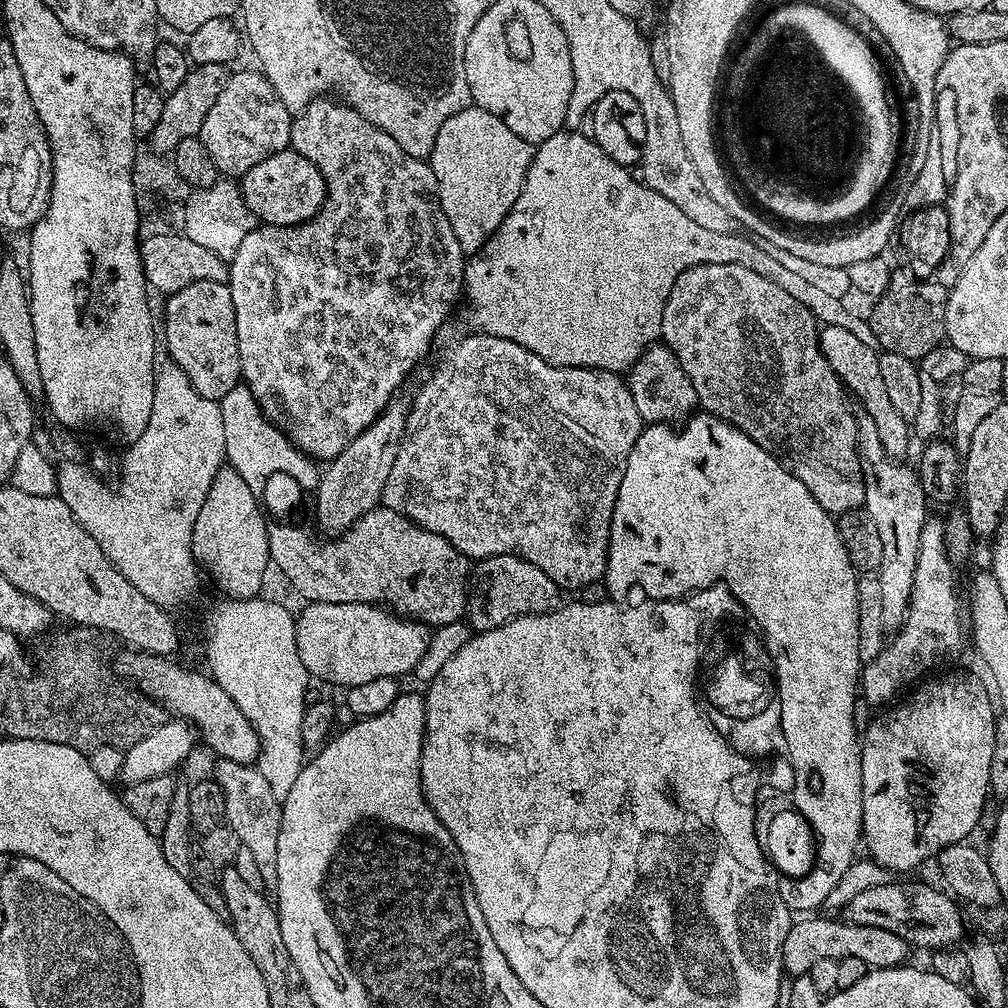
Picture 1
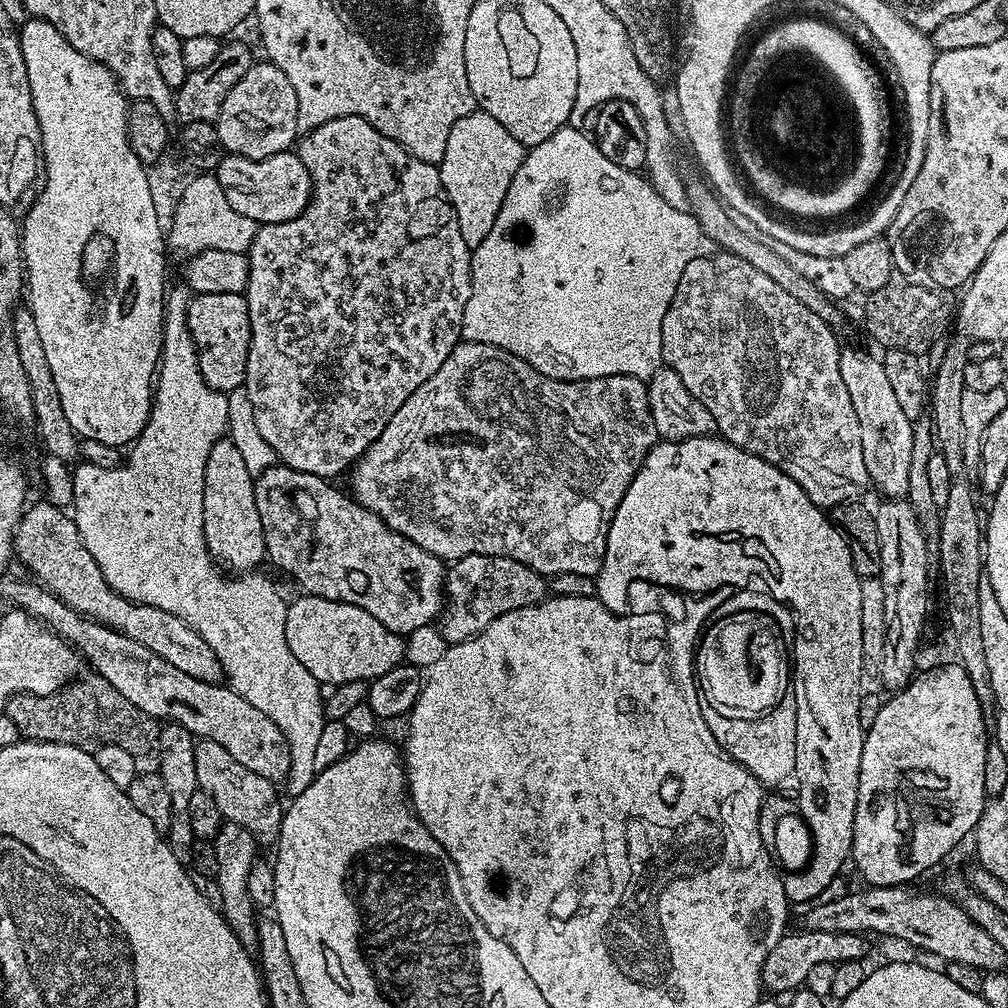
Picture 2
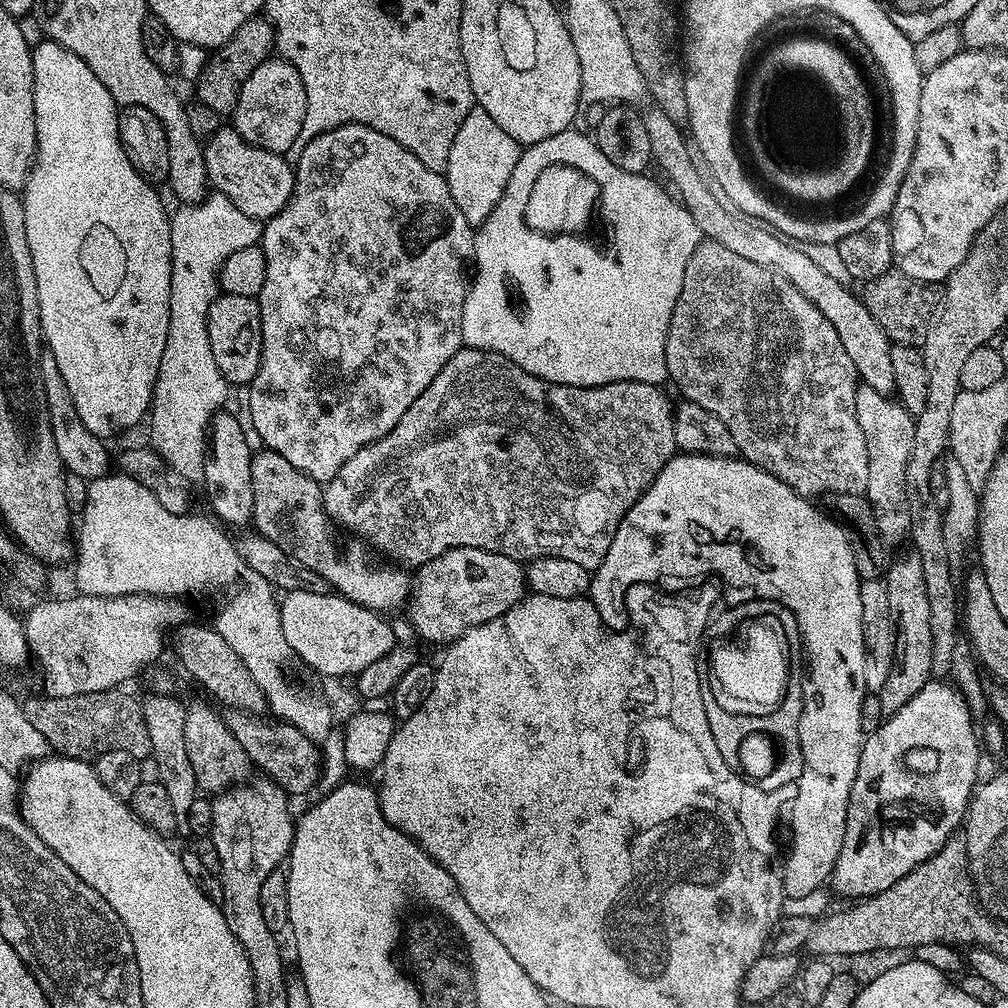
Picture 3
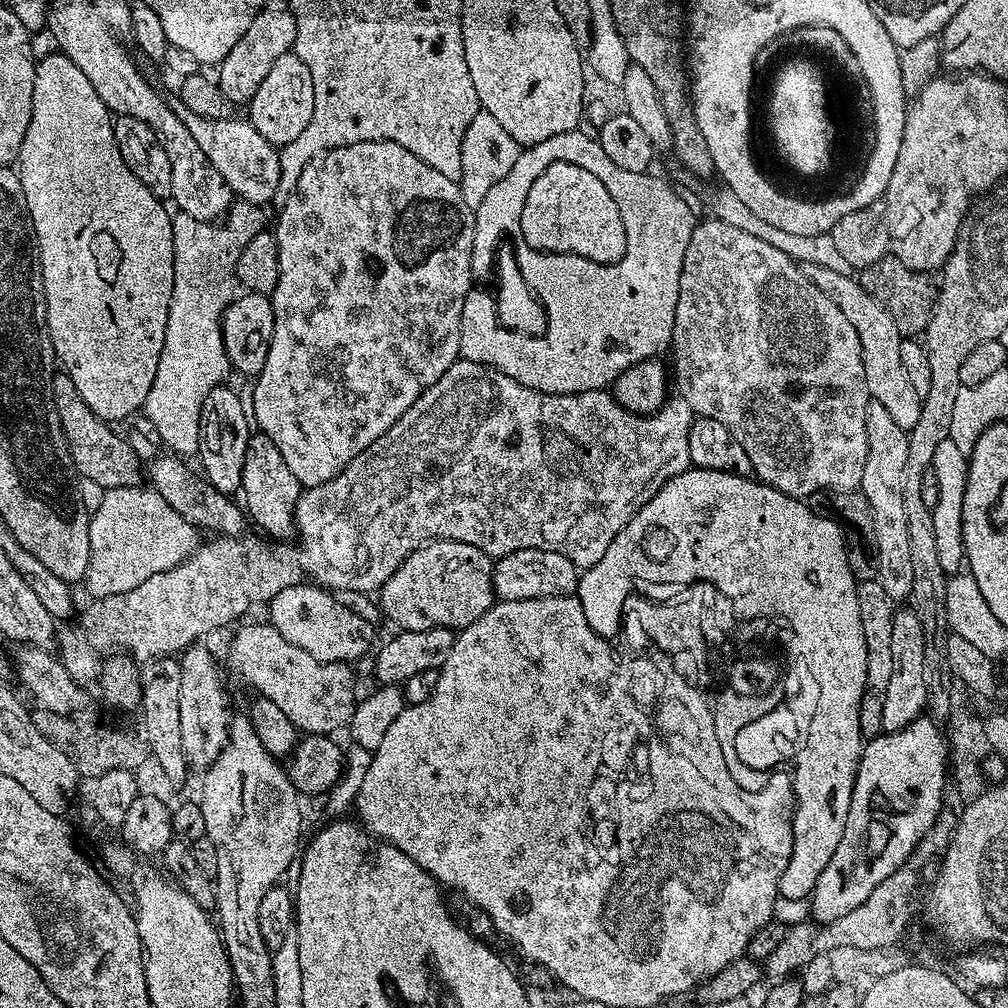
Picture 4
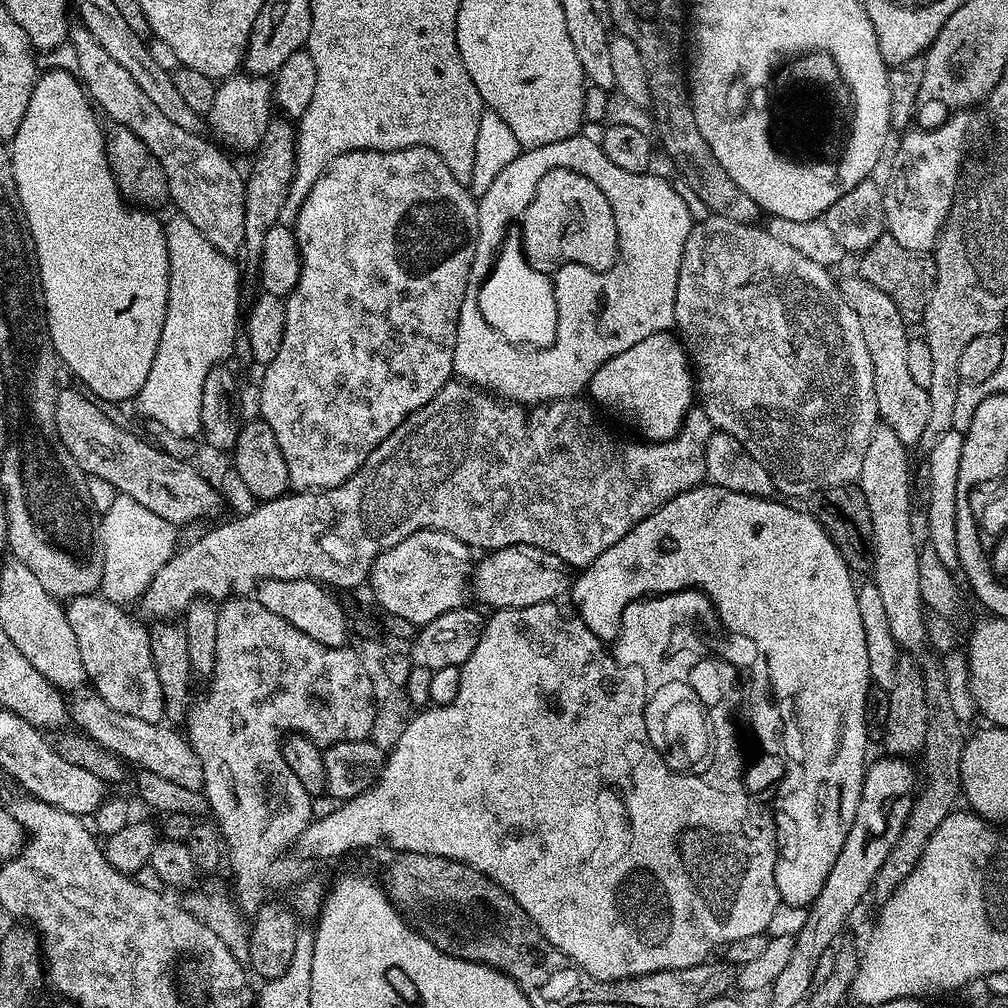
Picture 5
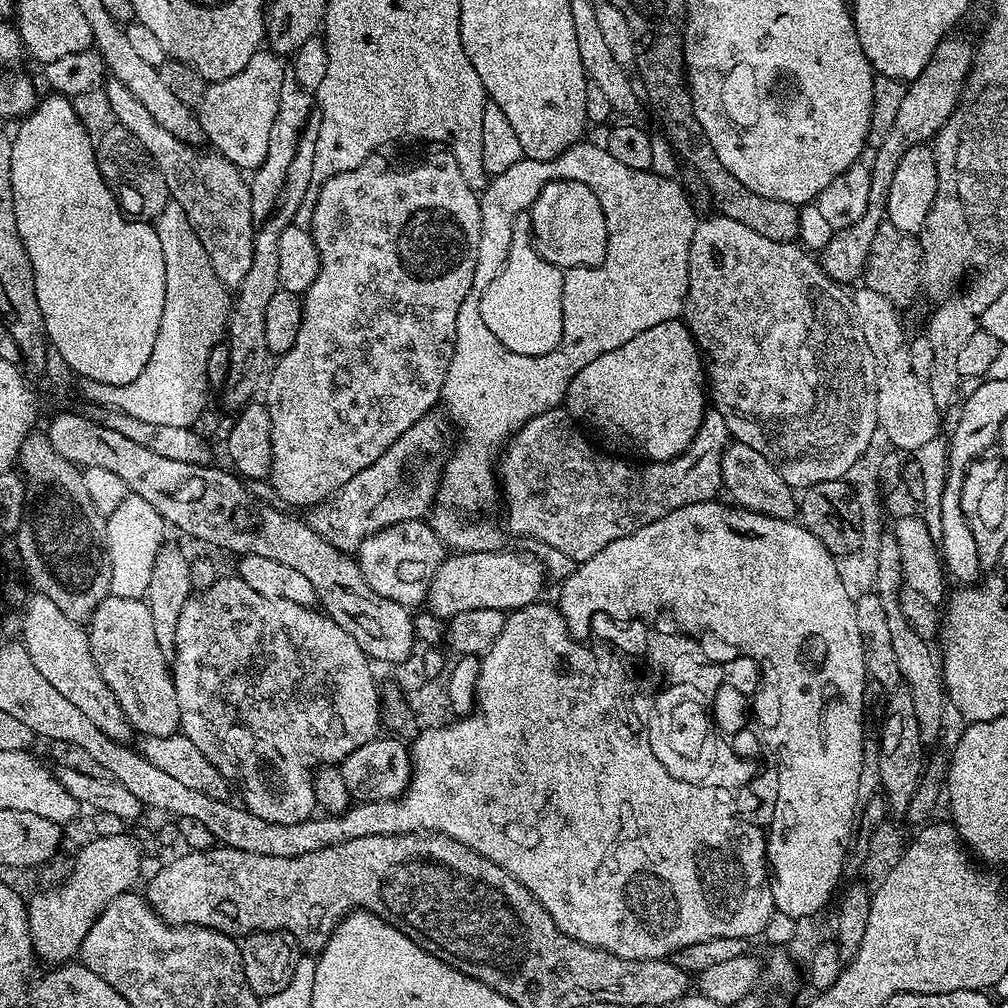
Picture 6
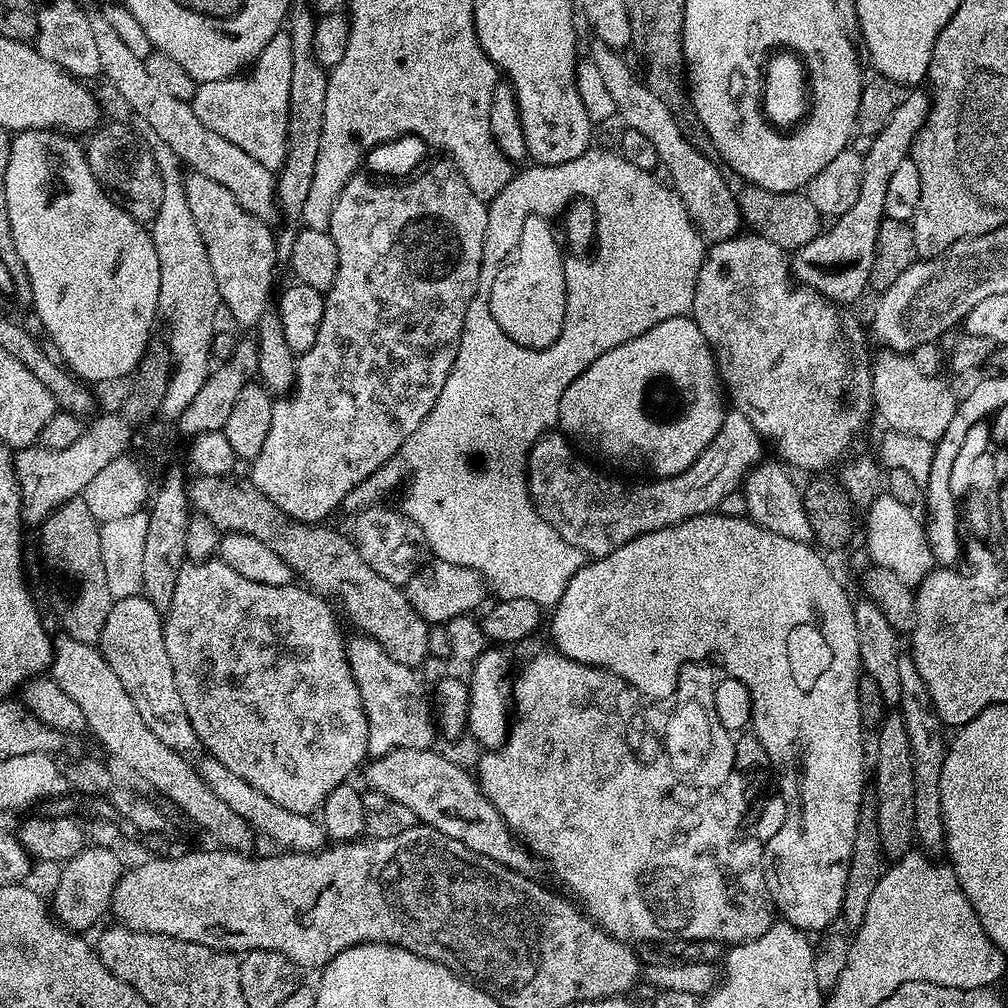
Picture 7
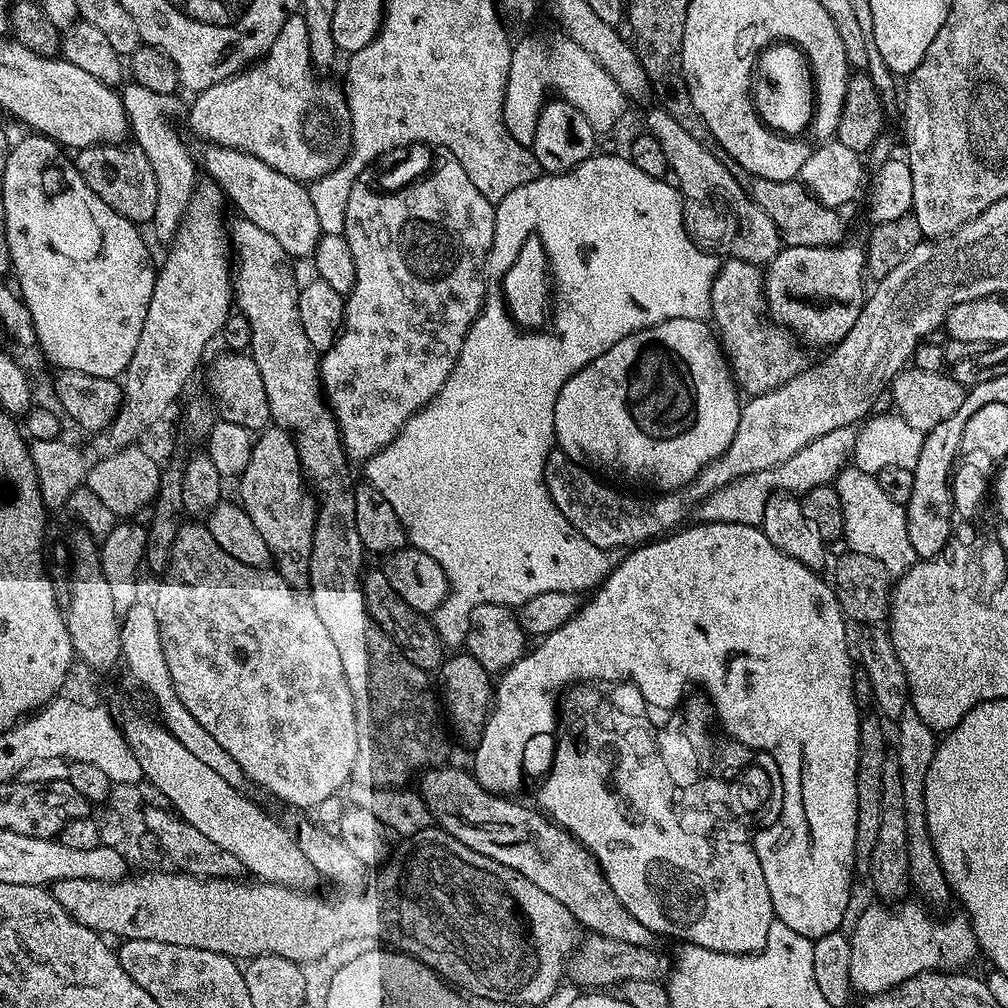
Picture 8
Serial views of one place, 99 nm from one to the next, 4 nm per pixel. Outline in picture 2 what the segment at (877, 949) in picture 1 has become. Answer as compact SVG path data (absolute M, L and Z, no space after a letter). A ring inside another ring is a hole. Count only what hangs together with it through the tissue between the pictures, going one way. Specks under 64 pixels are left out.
M799 930L800 932L789 931L766 954L766 962L762 966L760 982L763 991L768 994L780 994L776 992L786 992L792 994L807 981L810 969L823 964L845 964L851 960L863 961L864 955L869 955L870 944L864 941L865 937L859 932L835 932L826 934L825 932L810 932Z

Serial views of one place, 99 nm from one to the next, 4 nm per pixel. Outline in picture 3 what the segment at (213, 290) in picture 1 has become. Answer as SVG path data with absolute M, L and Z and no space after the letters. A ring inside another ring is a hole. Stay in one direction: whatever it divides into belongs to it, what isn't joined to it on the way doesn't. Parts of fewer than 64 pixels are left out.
M220 294L208 308L208 333L210 350L214 350L214 362L229 385L247 386L254 374L258 374L262 354L262 314L257 297L242 294Z

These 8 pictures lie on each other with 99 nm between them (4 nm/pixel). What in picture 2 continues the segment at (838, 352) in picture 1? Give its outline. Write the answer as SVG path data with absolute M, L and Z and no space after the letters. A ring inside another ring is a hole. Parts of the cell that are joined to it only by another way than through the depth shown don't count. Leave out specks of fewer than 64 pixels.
M841 347L838 368L842 370L842 382L850 393L854 414L858 414L858 430L862 430L862 459L866 462L869 481L884 498L907 497L910 486L910 454L914 451L914 423L906 418L897 403L888 375L880 358L860 348Z

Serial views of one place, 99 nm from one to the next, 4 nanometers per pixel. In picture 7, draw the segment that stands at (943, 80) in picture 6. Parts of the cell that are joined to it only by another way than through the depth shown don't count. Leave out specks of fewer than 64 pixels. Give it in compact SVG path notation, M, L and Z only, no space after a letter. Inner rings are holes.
M912 90L908 97L901 99L896 105L894 114L890 114L890 122L874 138L874 146L863 153L864 173L862 187L858 190L858 202L846 210L846 214L835 217L831 221L832 229L821 231L819 236L804 244L791 257L790 271L803 287L813 288L828 300L848 302L856 300L869 287L870 270L874 266L874 254L878 242L878 230L886 219L886 186L890 182L890 174L896 167L909 159L912 143L922 130L928 117L930 96L927 91Z

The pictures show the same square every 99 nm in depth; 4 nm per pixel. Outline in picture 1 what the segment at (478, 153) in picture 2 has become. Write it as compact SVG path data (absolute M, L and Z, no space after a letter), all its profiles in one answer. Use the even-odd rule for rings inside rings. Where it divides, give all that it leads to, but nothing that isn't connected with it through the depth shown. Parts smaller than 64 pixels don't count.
M469 106L466 110L458 110L458 114L442 122L438 138L434 138L430 163L436 179L436 196L454 230L454 238L458 238L458 246L462 246L464 253L479 253L481 246L495 234L498 226L502 226L506 214L512 212L528 173L529 159L530 145L518 138L518 134L514 134L514 130L510 130L510 126L502 122L502 118L486 110Z

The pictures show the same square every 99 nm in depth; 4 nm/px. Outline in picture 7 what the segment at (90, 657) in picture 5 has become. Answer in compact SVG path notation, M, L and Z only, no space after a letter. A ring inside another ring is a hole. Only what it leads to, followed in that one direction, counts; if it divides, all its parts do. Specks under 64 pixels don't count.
M128 596L113 603L110 614L106 614L106 626L102 626L98 649L110 664L111 670L118 674L119 681L134 700L134 706L145 720L146 726L175 752L192 754L196 748L198 750L201 745L200 739L190 726L189 714L182 703L182 694L178 694L178 682L174 682L174 666L170 666L170 658L166 654L164 616L148 601L147 596Z

